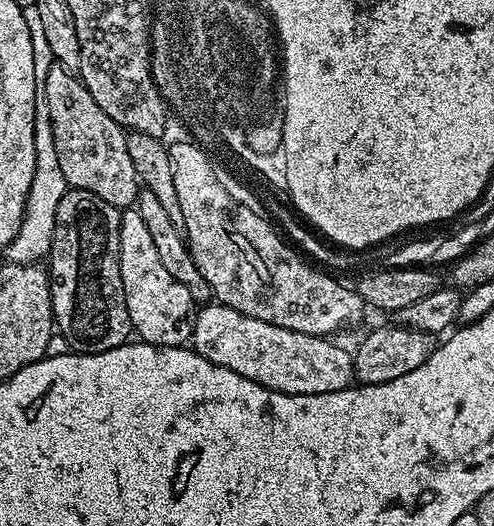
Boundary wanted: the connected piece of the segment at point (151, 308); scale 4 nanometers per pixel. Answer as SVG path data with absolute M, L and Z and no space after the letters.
M137 207L125 209L120 218L120 282L124 282L130 327L141 343L180 348L193 337L196 302L160 262L155 242Z

